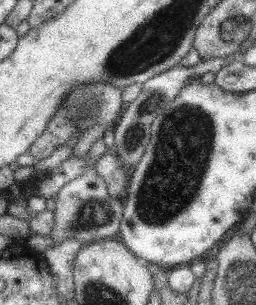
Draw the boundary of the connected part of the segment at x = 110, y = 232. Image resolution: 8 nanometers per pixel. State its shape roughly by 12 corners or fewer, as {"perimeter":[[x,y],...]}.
{"perimeter":[[98,139],[84,175],[50,202],[54,243],[117,238],[123,204],[96,175]]}

